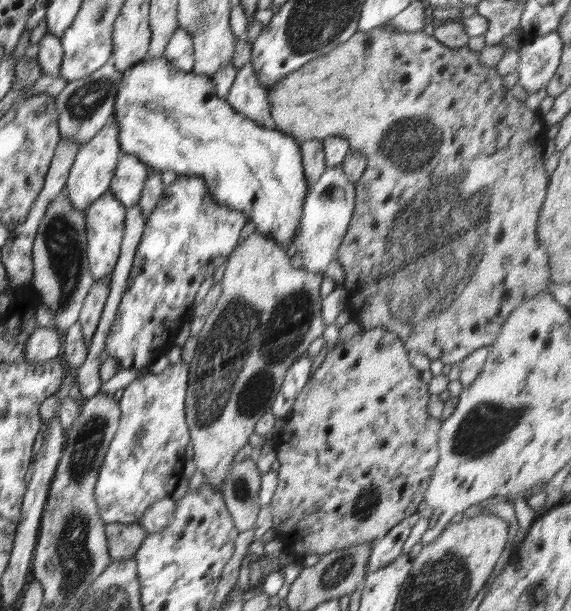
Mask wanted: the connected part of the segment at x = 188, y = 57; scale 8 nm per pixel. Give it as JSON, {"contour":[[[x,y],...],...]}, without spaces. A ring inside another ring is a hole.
{"contour":[[[178,26],[169,40],[164,57],[171,68],[176,72],[192,73],[194,65],[192,37]]]}

